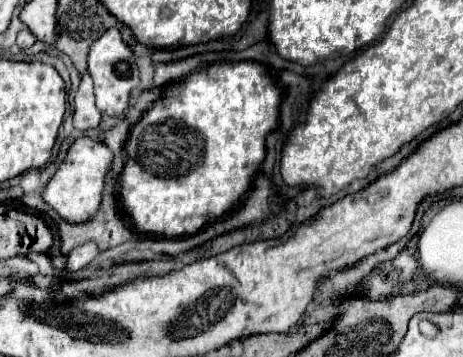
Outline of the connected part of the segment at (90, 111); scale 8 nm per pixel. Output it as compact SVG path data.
M86 72L74 98L74 128L90 130L98 128L98 124L100 124L100 110L96 110L92 96L92 78Z

